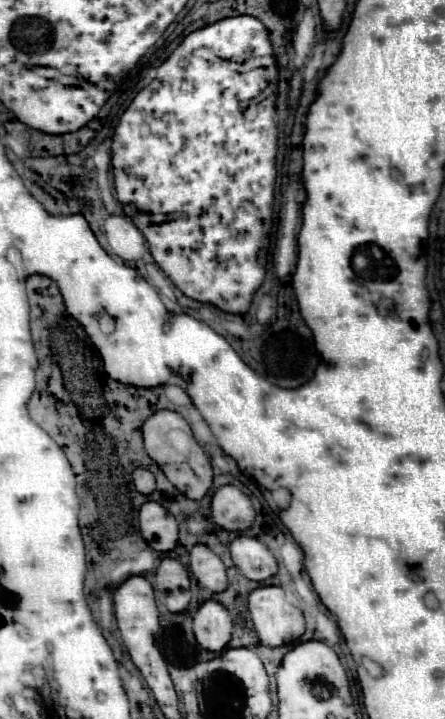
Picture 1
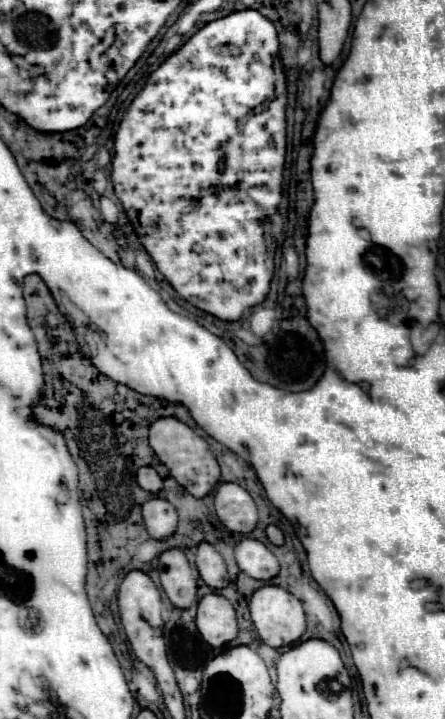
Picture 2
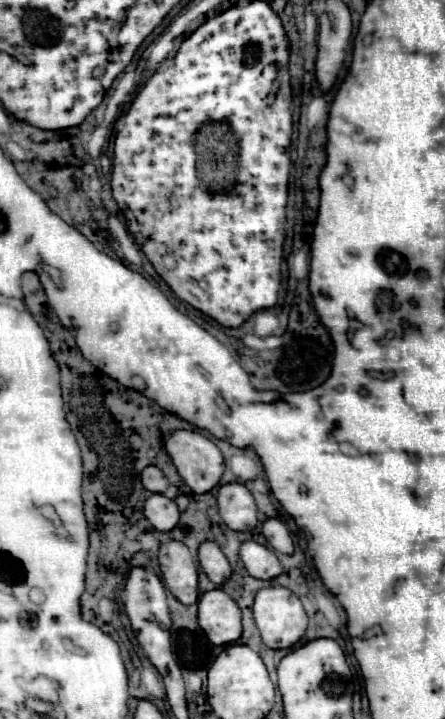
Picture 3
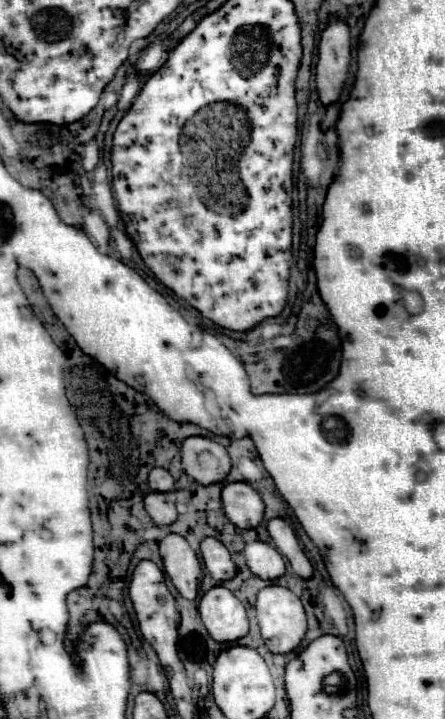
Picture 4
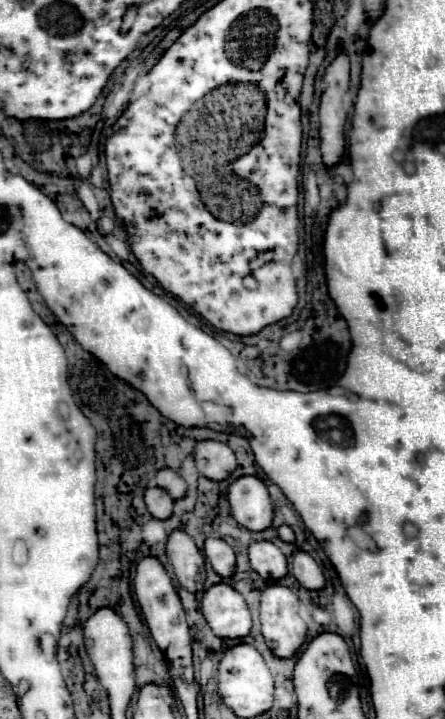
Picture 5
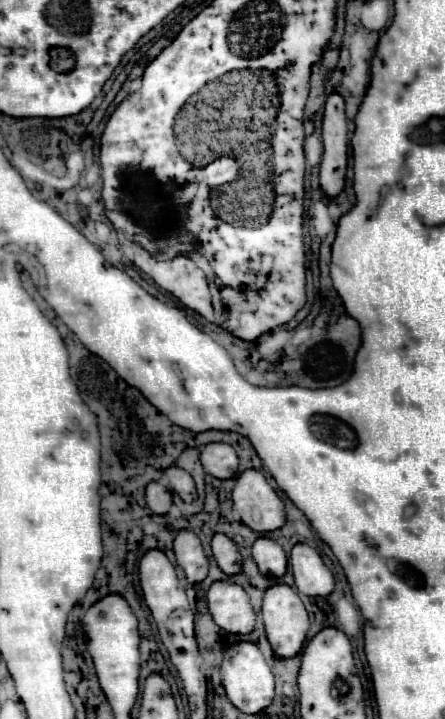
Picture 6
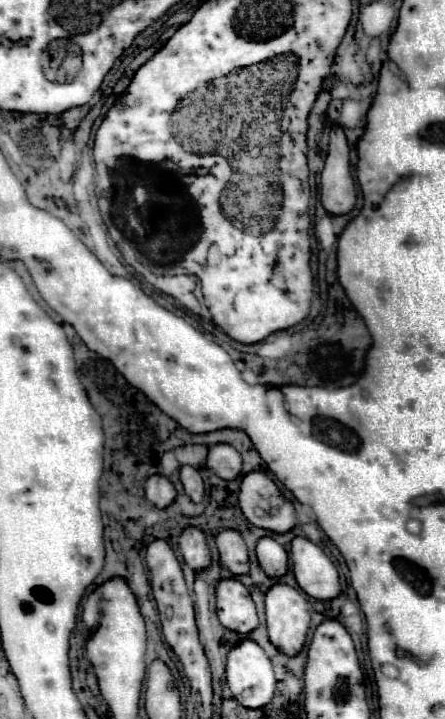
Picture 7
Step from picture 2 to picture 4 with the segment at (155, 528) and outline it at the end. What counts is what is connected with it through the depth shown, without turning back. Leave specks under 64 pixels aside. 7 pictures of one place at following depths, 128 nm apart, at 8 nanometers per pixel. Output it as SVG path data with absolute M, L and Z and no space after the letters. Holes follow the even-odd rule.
M150 492L150 494L146 494L144 504L146 504L146 512L150 514L150 518L156 524L172 524L178 518L176 506L174 506L174 502L168 500L168 494Z

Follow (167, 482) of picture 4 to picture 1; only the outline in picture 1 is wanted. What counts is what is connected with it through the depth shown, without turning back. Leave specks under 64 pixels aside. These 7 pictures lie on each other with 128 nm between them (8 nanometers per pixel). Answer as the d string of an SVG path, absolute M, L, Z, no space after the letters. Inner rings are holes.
M136 468L134 470L134 486L138 492L142 494L152 494L154 488L156 488L156 480L154 480L154 474L146 468Z

